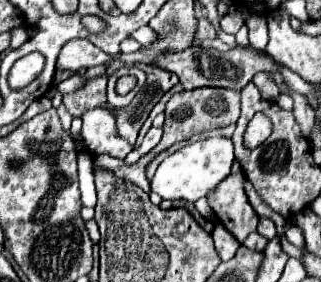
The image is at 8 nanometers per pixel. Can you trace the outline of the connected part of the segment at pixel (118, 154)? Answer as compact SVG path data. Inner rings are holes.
M135 66L119 68L115 74L109 76L107 104L103 108L87 111L82 115L81 137L87 142L87 146L93 154L109 154L109 156L115 156L115 158L125 158L133 150L133 146L125 138L121 138L119 132L117 132L115 110L127 106L133 100L139 90L143 88L145 78L147 76L141 68L135 68ZM125 74L137 76L139 82L131 92L121 96L115 92L115 82L117 82L119 76L125 76Z

